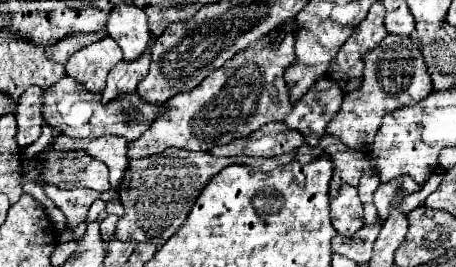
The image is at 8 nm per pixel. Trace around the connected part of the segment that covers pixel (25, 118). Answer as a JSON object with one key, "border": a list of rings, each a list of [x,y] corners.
{"border":[[[28,86],[24,94],[18,98],[18,134],[16,142],[20,148],[32,144],[40,136],[40,124],[42,124],[42,98],[44,90],[40,86]]]}

